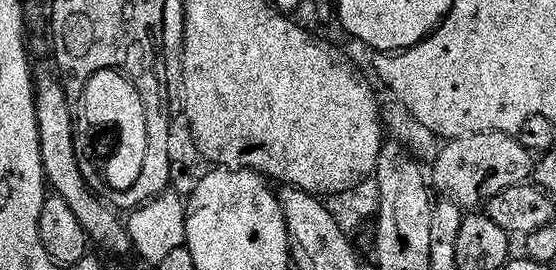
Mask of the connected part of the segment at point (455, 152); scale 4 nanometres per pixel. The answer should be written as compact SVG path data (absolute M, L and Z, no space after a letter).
M482 132L472 136L462 136L456 140L446 141L442 145L439 157L435 160L431 172L429 168L429 180L436 193L442 194L446 199L454 200L460 208L464 210L475 210L478 206L485 206L496 196L501 194L501 190L509 190L518 184L528 183L532 179L535 171L536 161L533 159L533 153L525 150L521 142L514 135L506 132Z

